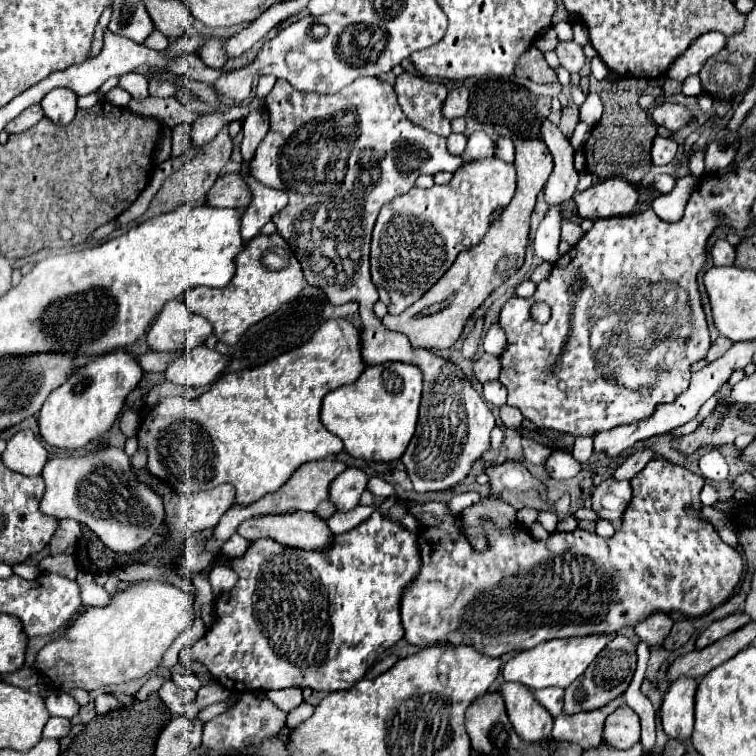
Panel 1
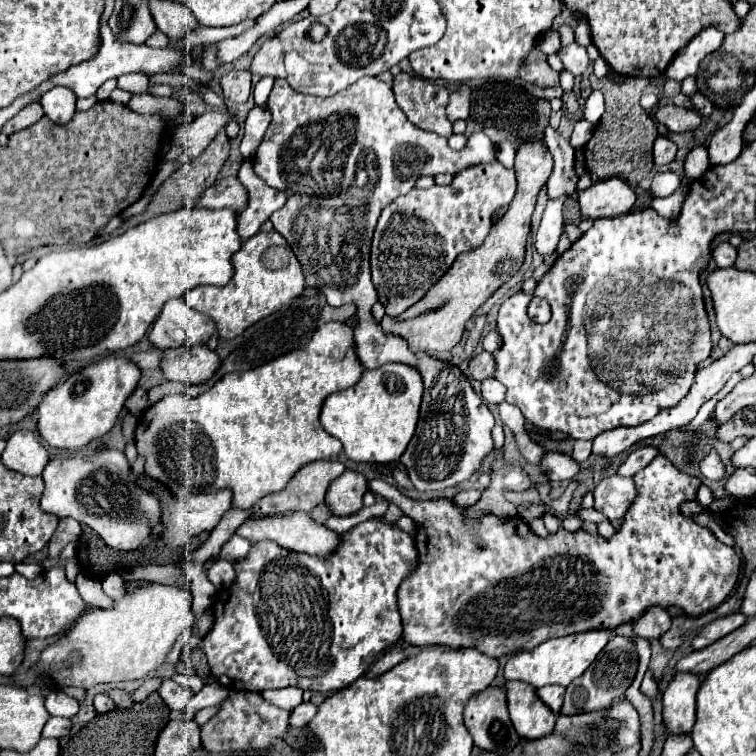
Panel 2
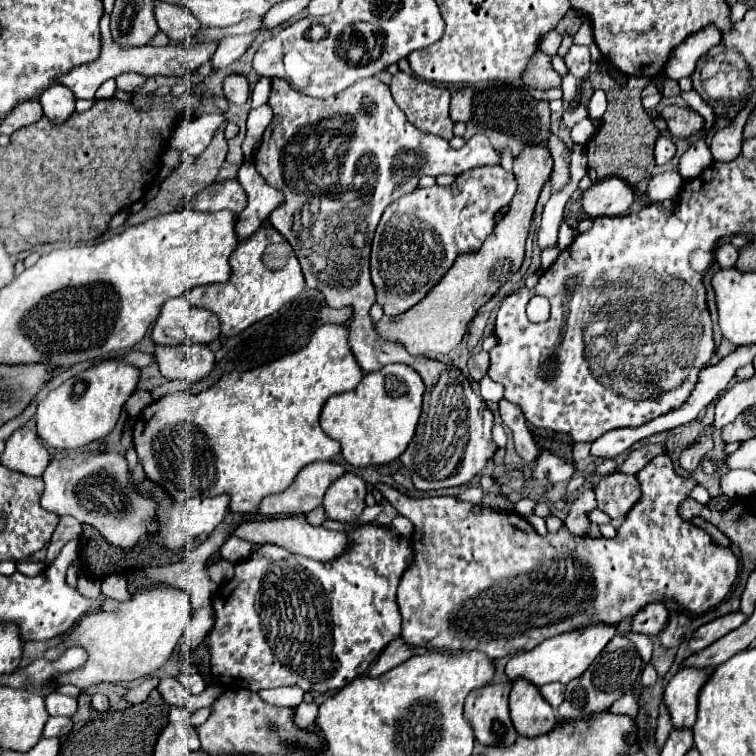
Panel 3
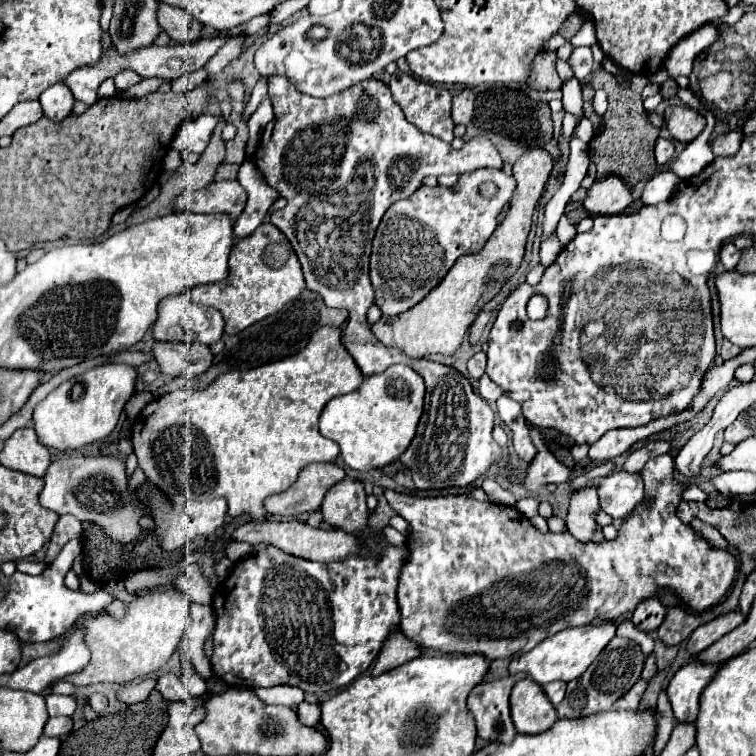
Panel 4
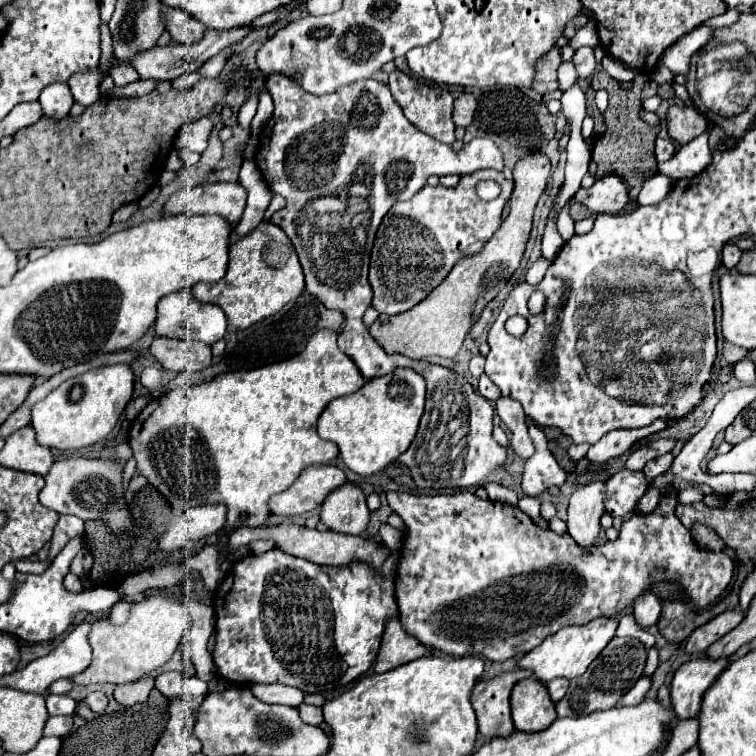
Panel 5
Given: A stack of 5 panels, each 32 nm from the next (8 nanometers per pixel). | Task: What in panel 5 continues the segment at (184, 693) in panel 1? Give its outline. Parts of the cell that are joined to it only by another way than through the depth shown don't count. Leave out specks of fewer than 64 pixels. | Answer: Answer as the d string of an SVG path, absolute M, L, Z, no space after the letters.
M164 672L156 676L156 688L166 696L166 698L176 698L182 696L182 672Z

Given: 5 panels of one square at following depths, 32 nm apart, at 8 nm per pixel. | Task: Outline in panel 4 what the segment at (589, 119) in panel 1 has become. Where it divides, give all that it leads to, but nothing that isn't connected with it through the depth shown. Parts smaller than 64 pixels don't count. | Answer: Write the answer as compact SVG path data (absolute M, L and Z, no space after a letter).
M596 90L594 100L592 100L592 110L594 110L594 114L602 116L602 114L606 112L606 106L608 106L608 102L606 102L606 92L604 92L604 90Z

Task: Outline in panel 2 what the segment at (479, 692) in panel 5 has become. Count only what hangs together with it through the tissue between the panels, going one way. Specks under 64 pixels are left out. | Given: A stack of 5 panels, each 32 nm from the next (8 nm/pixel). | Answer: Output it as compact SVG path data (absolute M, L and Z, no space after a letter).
M486 688L476 694L464 708L464 722L474 746L482 750L504 754L520 744L520 736L508 718L506 692L502 688Z

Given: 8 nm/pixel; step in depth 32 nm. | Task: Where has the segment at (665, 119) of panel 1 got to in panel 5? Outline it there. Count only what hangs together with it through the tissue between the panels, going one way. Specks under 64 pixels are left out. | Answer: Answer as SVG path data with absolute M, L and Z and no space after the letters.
M670 106L666 120L670 138L680 144L688 144L696 136L700 136L708 126L706 118L692 106Z

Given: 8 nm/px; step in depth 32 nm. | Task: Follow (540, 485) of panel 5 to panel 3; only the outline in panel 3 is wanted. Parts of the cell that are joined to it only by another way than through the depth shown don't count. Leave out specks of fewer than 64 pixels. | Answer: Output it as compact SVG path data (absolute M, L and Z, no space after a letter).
M544 450L540 456L538 456L538 462L534 466L534 478L536 480L546 480L550 484L556 484L556 482L568 482L576 472L576 464L574 462L568 462L548 450Z

